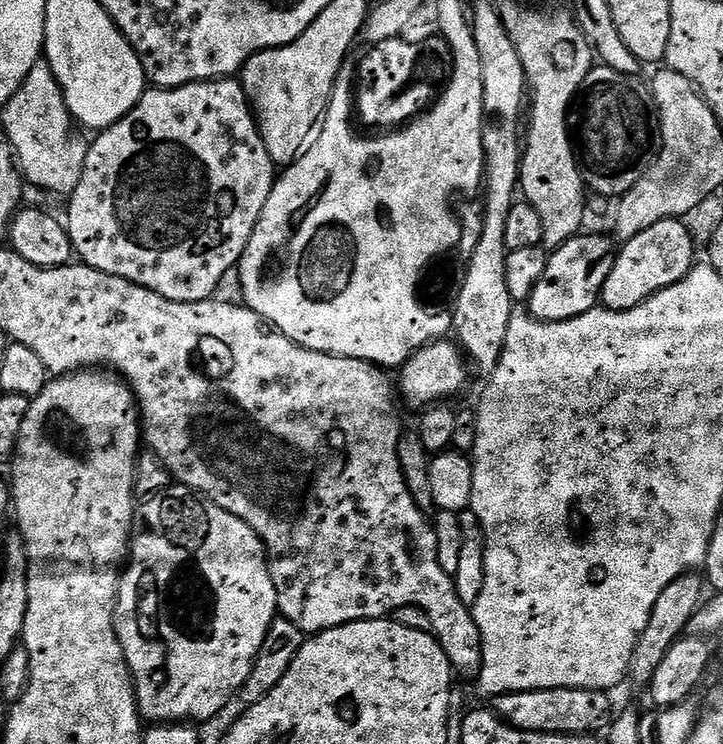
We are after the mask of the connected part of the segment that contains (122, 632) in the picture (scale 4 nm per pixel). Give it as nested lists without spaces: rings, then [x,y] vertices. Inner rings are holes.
[[[181,484],[173,485],[156,496],[149,496],[137,507],[132,526],[129,559],[120,577],[120,593],[116,599],[116,633],[124,651],[128,668],[132,671],[132,682],[136,685],[136,706],[145,721],[156,724],[173,722],[196,722],[192,720],[212,720],[231,700],[237,699],[240,688],[250,678],[250,670],[258,658],[258,650],[270,630],[270,622],[276,619],[276,587],[268,569],[268,557],[264,544],[234,514],[222,510],[213,500]]]

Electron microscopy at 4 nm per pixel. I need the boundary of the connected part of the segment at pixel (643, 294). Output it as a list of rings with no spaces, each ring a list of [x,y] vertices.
[[[680,218],[654,222],[650,230],[642,230],[642,234],[623,241],[621,248],[624,249],[615,253],[612,269],[599,298],[599,303],[611,312],[630,310],[646,302],[654,294],[666,290],[666,286],[674,286],[674,282],[686,278],[686,274],[698,260],[690,230]]]

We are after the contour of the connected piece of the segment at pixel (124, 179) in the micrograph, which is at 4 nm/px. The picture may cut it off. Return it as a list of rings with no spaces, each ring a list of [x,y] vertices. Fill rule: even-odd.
[[[239,79],[195,80],[192,84],[177,88],[149,87],[144,97],[114,126],[103,129],[96,141],[89,143],[85,168],[81,181],[67,197],[68,220],[66,227],[68,237],[72,240],[73,253],[79,263],[88,268],[102,270],[111,276],[126,278],[146,290],[154,290],[154,294],[162,294],[162,298],[170,298],[174,302],[202,302],[213,299],[217,295],[216,287],[228,276],[228,271],[239,265],[242,254],[254,234],[254,226],[258,226],[258,218],[262,218],[262,210],[266,206],[266,198],[270,198],[270,190],[276,184],[277,165],[272,163],[270,154],[260,137],[260,129],[256,123],[253,109],[250,107],[248,95],[244,93],[244,85]]]

